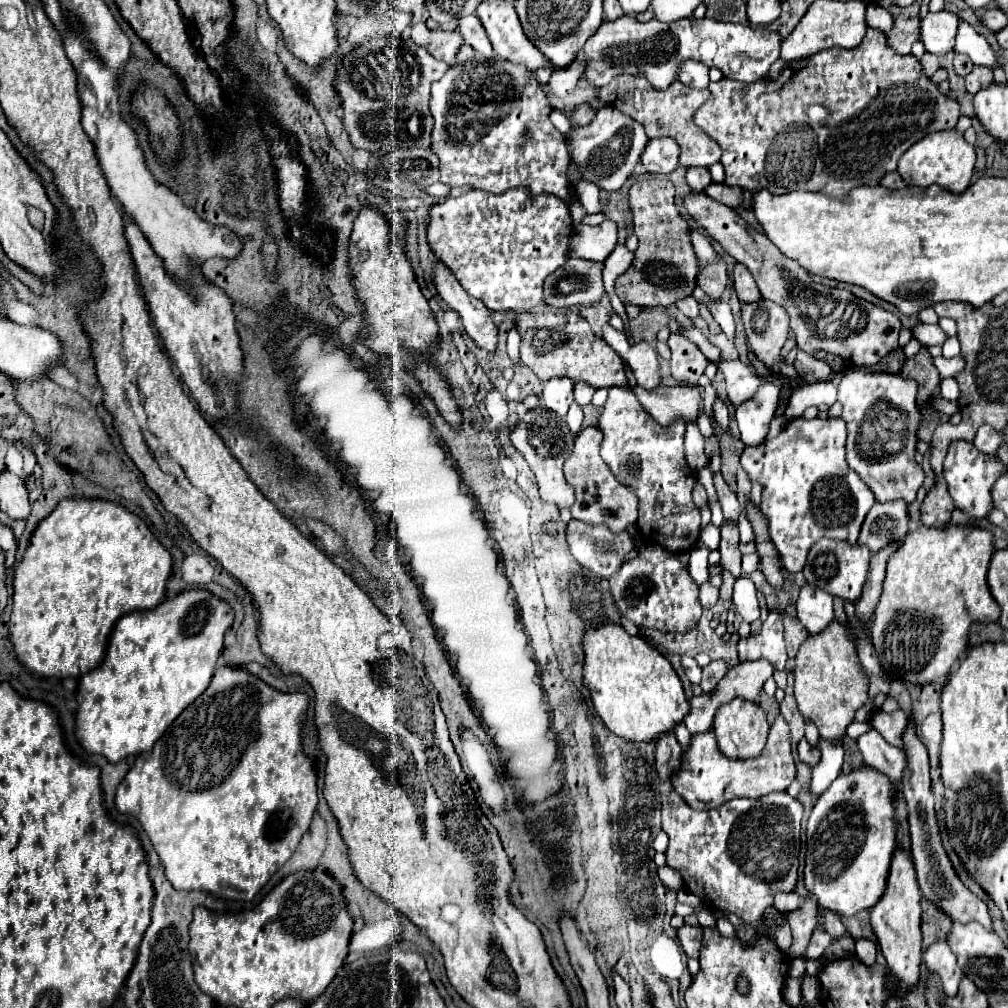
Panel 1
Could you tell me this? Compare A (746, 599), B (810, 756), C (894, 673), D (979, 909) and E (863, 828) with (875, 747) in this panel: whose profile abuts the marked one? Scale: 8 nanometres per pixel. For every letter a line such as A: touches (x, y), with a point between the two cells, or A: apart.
A: apart
B: apart
C: apart
D: touches (906, 765)
E: touches (881, 773)

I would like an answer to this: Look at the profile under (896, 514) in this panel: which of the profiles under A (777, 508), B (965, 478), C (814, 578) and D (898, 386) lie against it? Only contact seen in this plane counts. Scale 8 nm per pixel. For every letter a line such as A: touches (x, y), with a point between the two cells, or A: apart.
A: touches (863, 521)
B: apart
C: touches (865, 545)
D: touches (892, 500)

